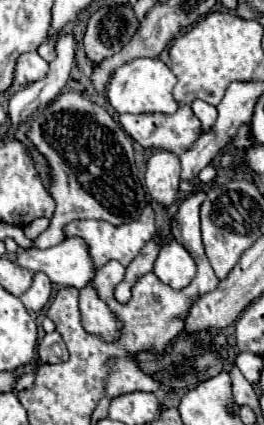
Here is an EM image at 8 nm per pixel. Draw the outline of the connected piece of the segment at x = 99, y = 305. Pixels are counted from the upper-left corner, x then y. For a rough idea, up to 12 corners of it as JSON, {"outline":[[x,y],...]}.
{"outline":[[93,281],[79,289],[87,333],[115,343],[123,321],[99,297]]}

